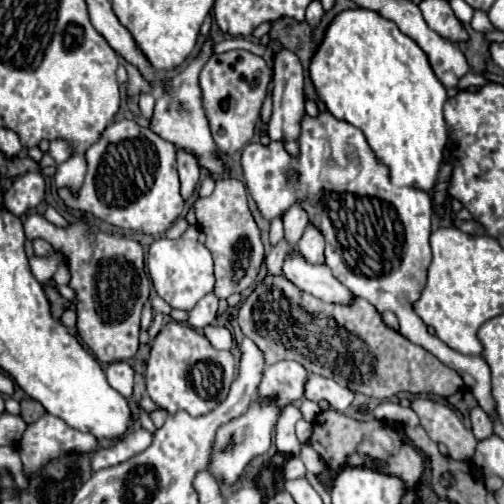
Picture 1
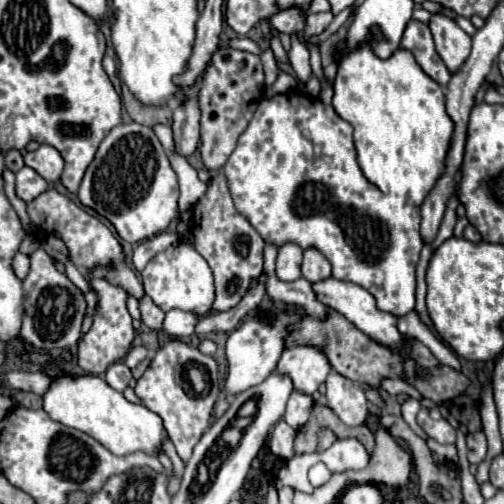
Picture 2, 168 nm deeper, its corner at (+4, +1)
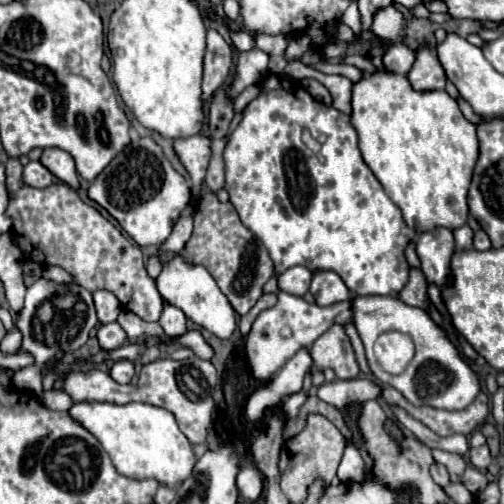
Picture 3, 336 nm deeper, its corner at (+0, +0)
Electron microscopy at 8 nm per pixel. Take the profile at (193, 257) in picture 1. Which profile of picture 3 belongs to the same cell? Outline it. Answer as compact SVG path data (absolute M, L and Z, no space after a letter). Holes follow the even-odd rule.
M176 254L172 260L168 260L164 264L160 276L156 278L156 286L158 286L160 296L168 304L178 306L198 326L210 330L218 338L230 338L232 336L232 332L236 328L236 312L230 306L230 302L226 300L226 296L222 294L222 290L218 288L218 284L214 282L212 274L204 266L192 264L182 254Z

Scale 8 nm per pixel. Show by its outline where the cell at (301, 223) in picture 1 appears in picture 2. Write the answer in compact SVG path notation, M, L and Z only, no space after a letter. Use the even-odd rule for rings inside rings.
M286 243L284 247L278 249L278 259L276 259L276 275L280 281L296 281L300 279L300 265L302 265L302 249L294 243Z

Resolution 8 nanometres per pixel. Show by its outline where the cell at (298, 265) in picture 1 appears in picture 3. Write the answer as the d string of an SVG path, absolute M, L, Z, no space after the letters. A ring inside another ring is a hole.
M354 296L350 304L352 304L352 320L364 342L370 370L382 384L394 386L414 406L432 406L442 410L464 410L478 396L480 392L478 376L460 358L458 348L452 344L448 334L442 328L438 328L422 308L408 306L396 296ZM386 330L398 330L402 334L410 334L416 346L412 362L406 366L402 374L396 376L384 372L378 366L378 360L374 358L374 338L378 338L378 334L384 334Z

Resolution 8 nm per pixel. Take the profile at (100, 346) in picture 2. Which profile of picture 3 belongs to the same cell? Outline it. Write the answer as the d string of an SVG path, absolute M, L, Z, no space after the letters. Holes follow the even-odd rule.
M118 322L104 324L98 328L98 342L100 342L100 348L104 348L104 350L118 348L126 342L126 332L122 330L122 326Z

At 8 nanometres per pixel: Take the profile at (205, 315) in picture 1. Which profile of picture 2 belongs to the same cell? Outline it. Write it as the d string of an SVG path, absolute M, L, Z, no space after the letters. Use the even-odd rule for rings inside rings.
M170 309L164 317L162 331L170 337L184 339L184 337L190 337L194 333L196 321L198 321L198 315L194 315L194 313L180 311L180 309Z

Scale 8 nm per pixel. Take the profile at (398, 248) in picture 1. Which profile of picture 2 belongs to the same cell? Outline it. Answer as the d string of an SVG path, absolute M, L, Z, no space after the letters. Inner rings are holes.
M302 93L274 95L272 99L260 101L252 121L238 137L238 145L224 165L224 175L238 213L242 213L250 221L250 225L262 235L266 243L272 243L276 247L282 247L286 243L296 243L302 249L314 247L330 261L336 279L356 283L370 291L378 303L378 309L394 313L398 317L414 309L414 269L422 249L420 209L398 205L390 195L384 195L374 183L364 177L356 161L352 125L346 123L332 105L326 107L320 99L312 99ZM304 129L310 131L310 139L302 137ZM314 143L322 143L322 155L332 159L330 167L314 167Z

